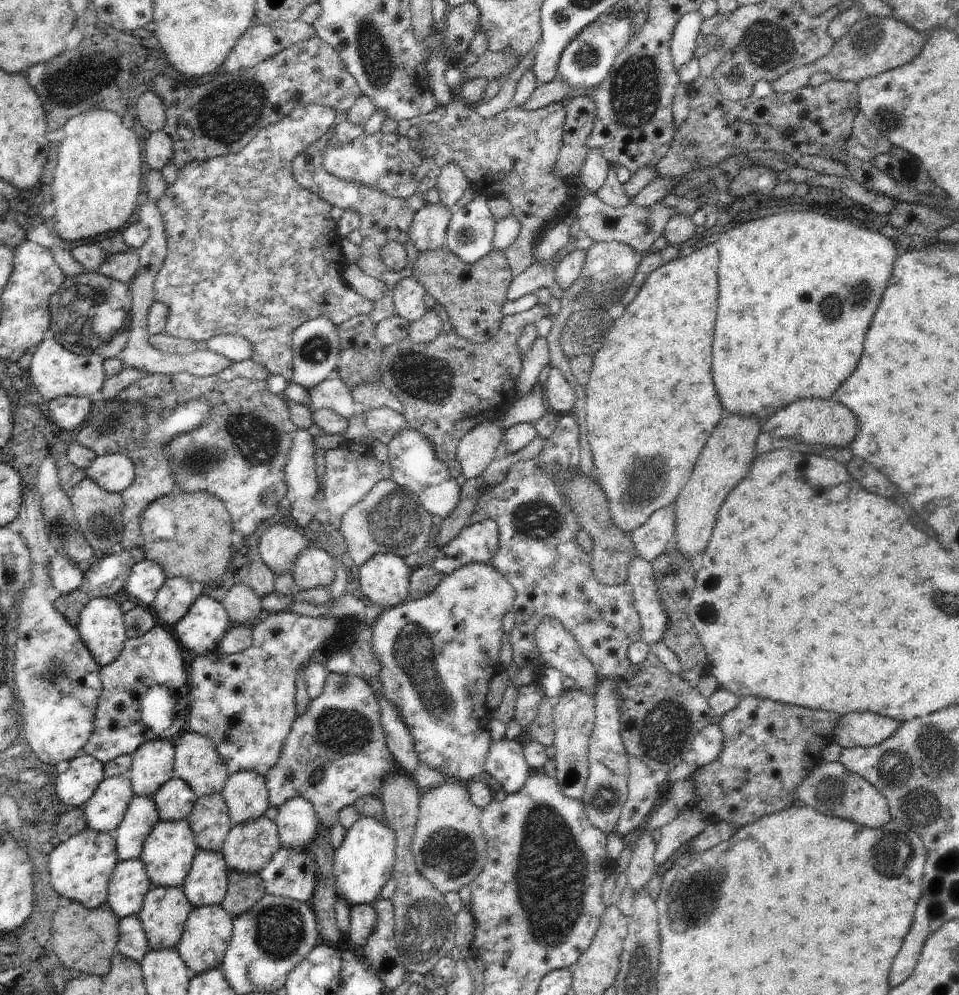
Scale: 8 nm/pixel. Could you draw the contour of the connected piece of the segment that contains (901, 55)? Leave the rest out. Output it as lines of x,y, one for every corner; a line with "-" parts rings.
867,16
853,24
852,28
848,30
848,34
832,46
829,56
822,56
813,64
791,70
782,78
775,80
772,88
775,92
794,92
798,88
806,87
808,80
814,74
822,74
822,72
829,72
832,78
837,78
839,81
852,81
860,84
864,78
874,78
893,68
910,64
915,58
918,58
928,38
930,38
928,32
918,32
914,28
908,28
900,20

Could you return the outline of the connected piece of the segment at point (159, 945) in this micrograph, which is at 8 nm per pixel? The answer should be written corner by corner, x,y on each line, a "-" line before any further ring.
153,887
137,914
152,950
176,949
193,906
182,887

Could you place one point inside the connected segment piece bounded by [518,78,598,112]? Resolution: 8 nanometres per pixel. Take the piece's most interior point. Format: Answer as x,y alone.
546,94

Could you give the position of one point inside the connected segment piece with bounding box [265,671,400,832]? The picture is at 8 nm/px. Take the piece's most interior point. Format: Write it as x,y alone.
336,752

